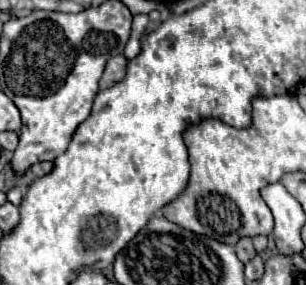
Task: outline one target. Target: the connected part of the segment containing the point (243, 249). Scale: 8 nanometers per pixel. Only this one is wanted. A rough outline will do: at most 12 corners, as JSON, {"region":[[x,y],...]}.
{"region":[[250,237],[240,239],[236,245],[236,255],[242,263],[256,255]]}

